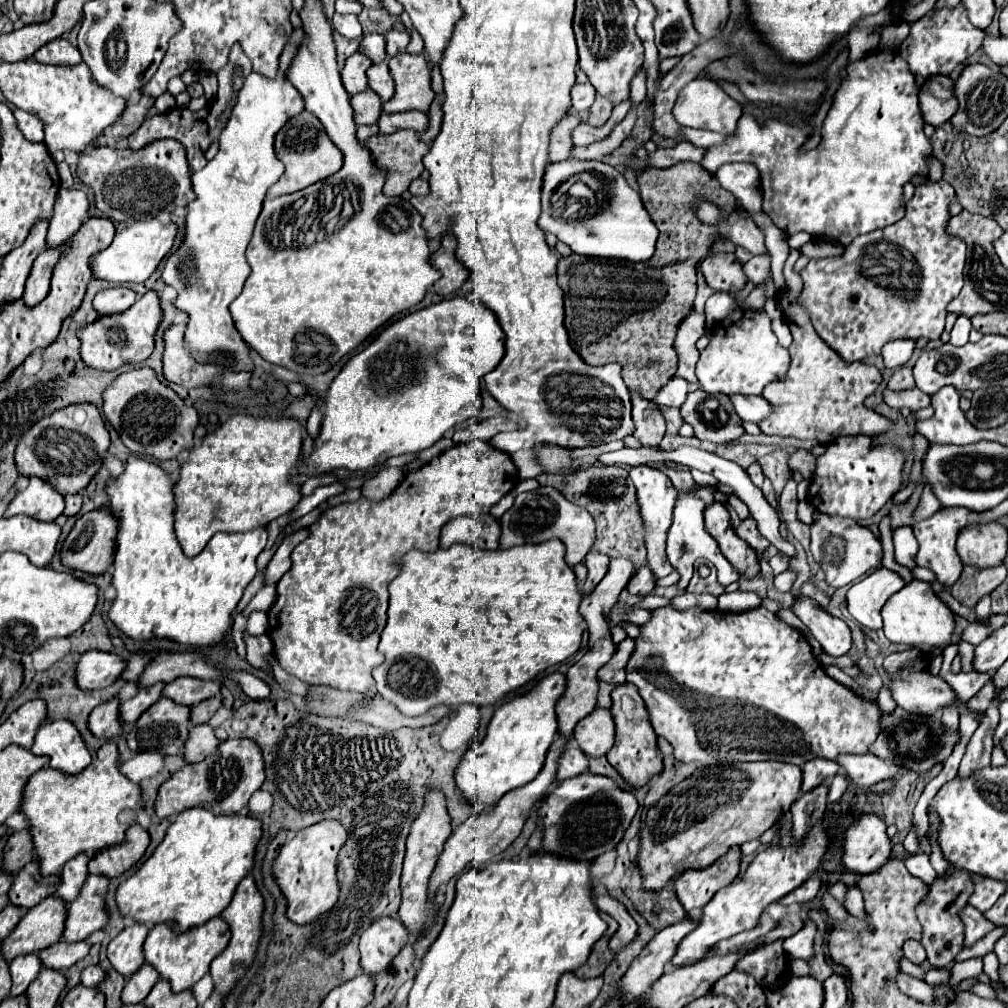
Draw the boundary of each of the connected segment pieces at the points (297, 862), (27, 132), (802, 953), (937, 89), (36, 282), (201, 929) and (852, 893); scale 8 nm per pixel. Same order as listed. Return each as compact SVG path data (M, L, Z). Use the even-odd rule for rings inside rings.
M319 821L309 829L297 831L297 835L281 847L273 865L273 875L289 901L287 917L293 923L305 925L327 913L337 903L337 855L345 843L345 837L345 827L339 821Z
M15 109L15 119L17 119L17 125L21 129L21 133L29 139L29 141L43 141L45 139L45 131L43 131L43 123L39 117L35 115L29 115L21 109Z
M805 917L805 923L801 927L799 933L787 937L783 941L783 949L789 957L797 957L797 959L803 959L803 961L811 961L815 957L815 935L817 935L817 923L811 919L811 917Z
M945 75L929 77L919 91L919 107L923 119L933 127L949 121L957 111L957 97L953 93L953 79Z
M59 245L57 249L45 249L33 263L31 275L25 283L25 293L23 293L23 301L27 305L37 305L39 301L45 299L45 295L49 293L49 279L51 279L51 271L57 265L61 253L65 251L65 245Z
M213 917L209 923L191 927L183 933L175 933L173 925L155 925L145 939L145 961L151 963L161 977L169 979L175 993L191 989L209 971L209 963L225 951L229 945L229 925L221 917Z
M851 885L851 887L849 887L845 909L847 909L853 917L857 917L857 919L865 919L865 913L863 913L863 897L861 897L861 891L859 891L857 885Z

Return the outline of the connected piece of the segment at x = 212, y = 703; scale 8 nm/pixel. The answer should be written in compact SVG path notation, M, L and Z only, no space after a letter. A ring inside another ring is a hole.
M219 695L219 697L209 697L209 701L201 701L199 705L191 707L193 723L195 723L195 725L197 725L197 723L207 723L221 705L223 705L223 699L221 699L221 695Z

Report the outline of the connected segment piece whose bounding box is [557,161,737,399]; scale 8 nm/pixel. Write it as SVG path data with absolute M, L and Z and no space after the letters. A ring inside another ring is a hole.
M679 161L669 169L645 169L639 175L639 185L641 185L641 197L645 201L645 207L651 213L653 223L661 233L653 259L647 263L601 259L599 263L593 257L573 253L559 261L557 275L559 275L559 287L565 291L565 327L569 331L573 349L591 365L605 365L617 361L623 367L623 379L627 387L639 391L645 399L655 399L661 387L665 387L667 381L677 371L679 357L673 347L673 341L679 323L693 309L693 299L697 293L697 263L707 255L709 245L717 237L721 237L715 227L705 225L697 219L693 211L693 203L697 197L705 197L721 205L725 213L731 213L737 205L737 199L729 191L721 189L719 181L709 171L705 171L699 163L691 163L691 161Z

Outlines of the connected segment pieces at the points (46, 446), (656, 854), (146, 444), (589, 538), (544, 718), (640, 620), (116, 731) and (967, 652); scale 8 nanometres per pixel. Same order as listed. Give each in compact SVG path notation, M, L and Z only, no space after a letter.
M77 403L77 405L67 405L65 409L57 409L49 417L43 417L41 421L37 421L33 425L33 429L29 429L23 435L23 439L19 441L17 451L15 451L15 461L17 461L17 469L19 469L21 475L41 477L49 485L53 485L61 495L79 493L89 485L93 475L99 471L101 461L107 455L109 443L111 443L111 437L109 437L109 431L107 431L107 427L105 427L105 423L101 419L99 409L95 405Z
M781 761L727 763L697 769L647 813L639 855L645 889L661 889L677 873L709 867L729 847L763 835L799 797L801 781L801 767Z
M149 367L127 371L117 377L103 393L103 411L131 453L155 459L175 459L183 449L191 449L193 433L199 427L199 413L195 407L185 405L183 399L171 387L163 385Z
M537 487L515 497L513 507L499 519L501 521L501 549L525 543L543 543L549 539L561 539L567 547L565 561L573 567L585 559L595 541L595 521L593 515L579 505L573 505L553 487Z
M555 671L545 675L533 689L523 695L513 697L503 703L489 723L485 739L477 745L475 759L471 761L471 749L459 763L455 771L457 787L471 801L471 805L487 803L493 805L507 791L529 783L543 767L545 753L553 743L553 735L557 733L557 713L555 705L567 689L565 675Z
M627 607L627 611L623 613L623 619L631 621L631 623L637 623L637 625L645 625L651 619L651 613L653 611L649 611L649 609L631 609L631 607Z
M113 697L97 705L97 709L93 709L93 713L89 715L89 729L93 735L109 739L119 737L125 731L125 723L119 715L119 703L119 697Z
M960 640L958 642L958 646L959 646L958 653L962 656L963 660L966 661L966 662L962 662L962 669L966 670L966 672L973 671L973 659L974 659L975 646L963 640Z

